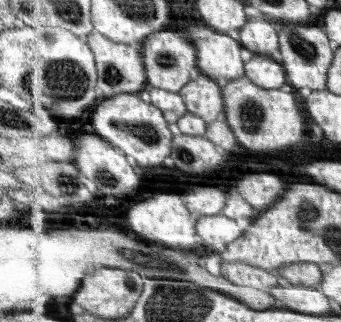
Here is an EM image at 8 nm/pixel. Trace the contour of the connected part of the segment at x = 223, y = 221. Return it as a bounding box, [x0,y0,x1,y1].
[197,214,244,252]

